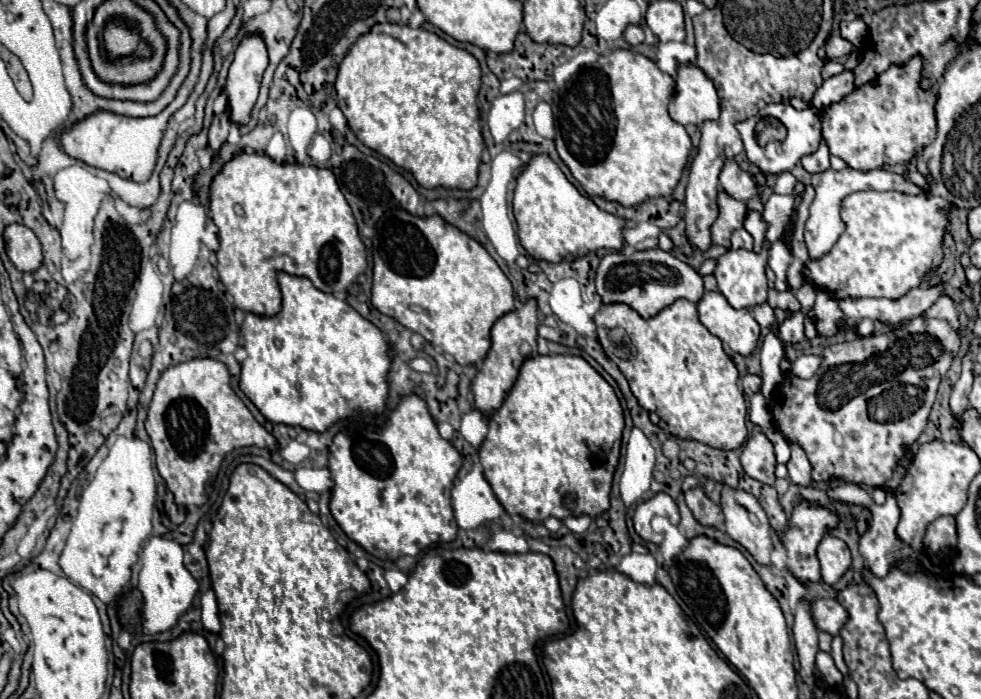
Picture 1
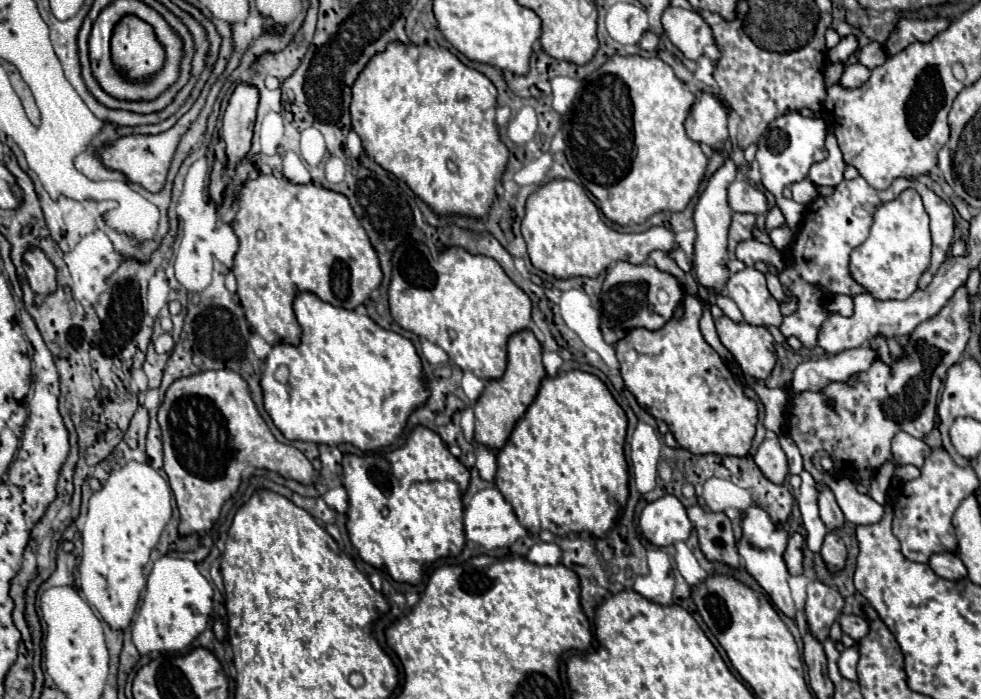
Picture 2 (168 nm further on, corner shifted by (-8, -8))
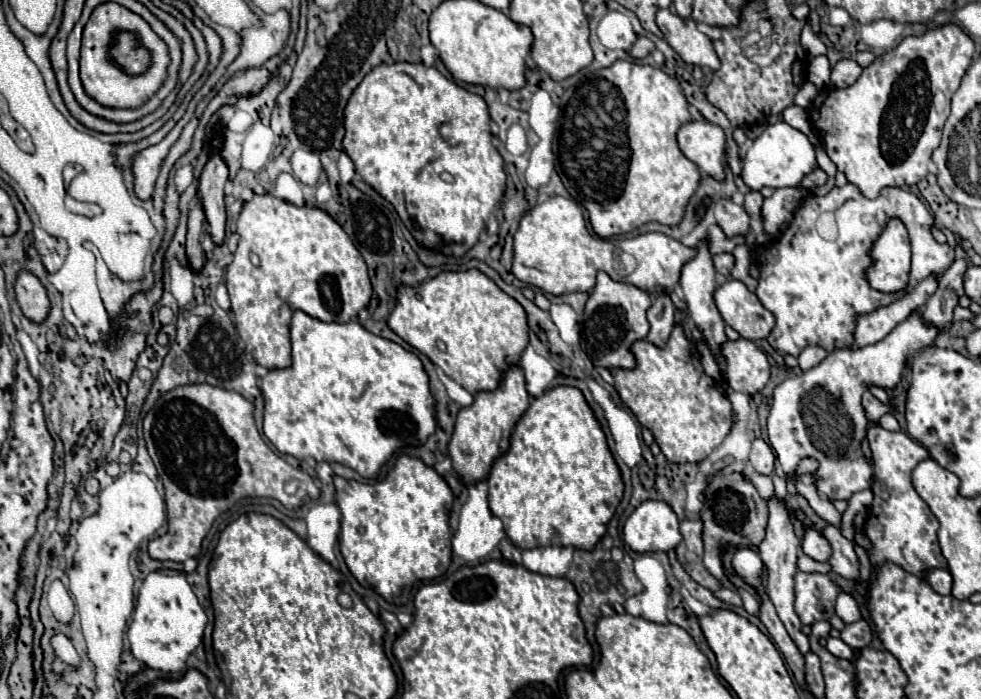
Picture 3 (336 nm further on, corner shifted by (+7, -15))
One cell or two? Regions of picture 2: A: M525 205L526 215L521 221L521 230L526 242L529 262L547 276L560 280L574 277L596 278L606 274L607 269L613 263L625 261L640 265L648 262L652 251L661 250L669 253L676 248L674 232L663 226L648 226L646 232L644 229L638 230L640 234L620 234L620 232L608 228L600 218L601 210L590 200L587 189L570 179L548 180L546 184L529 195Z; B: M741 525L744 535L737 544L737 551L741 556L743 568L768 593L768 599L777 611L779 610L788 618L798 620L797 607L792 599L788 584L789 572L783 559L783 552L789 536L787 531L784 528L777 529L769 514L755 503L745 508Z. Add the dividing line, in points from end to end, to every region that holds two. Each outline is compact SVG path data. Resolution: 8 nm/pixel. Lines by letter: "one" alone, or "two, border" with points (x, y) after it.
A: one
B: one

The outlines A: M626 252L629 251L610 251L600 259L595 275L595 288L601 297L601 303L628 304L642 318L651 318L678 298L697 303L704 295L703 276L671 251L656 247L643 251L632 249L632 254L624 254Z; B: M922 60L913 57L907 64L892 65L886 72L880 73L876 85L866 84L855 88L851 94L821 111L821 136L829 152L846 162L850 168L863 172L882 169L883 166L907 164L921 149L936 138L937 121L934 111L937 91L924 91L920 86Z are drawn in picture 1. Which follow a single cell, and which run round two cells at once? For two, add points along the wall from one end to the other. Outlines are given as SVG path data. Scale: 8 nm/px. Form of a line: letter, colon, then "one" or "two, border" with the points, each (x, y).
A: one
B: one

